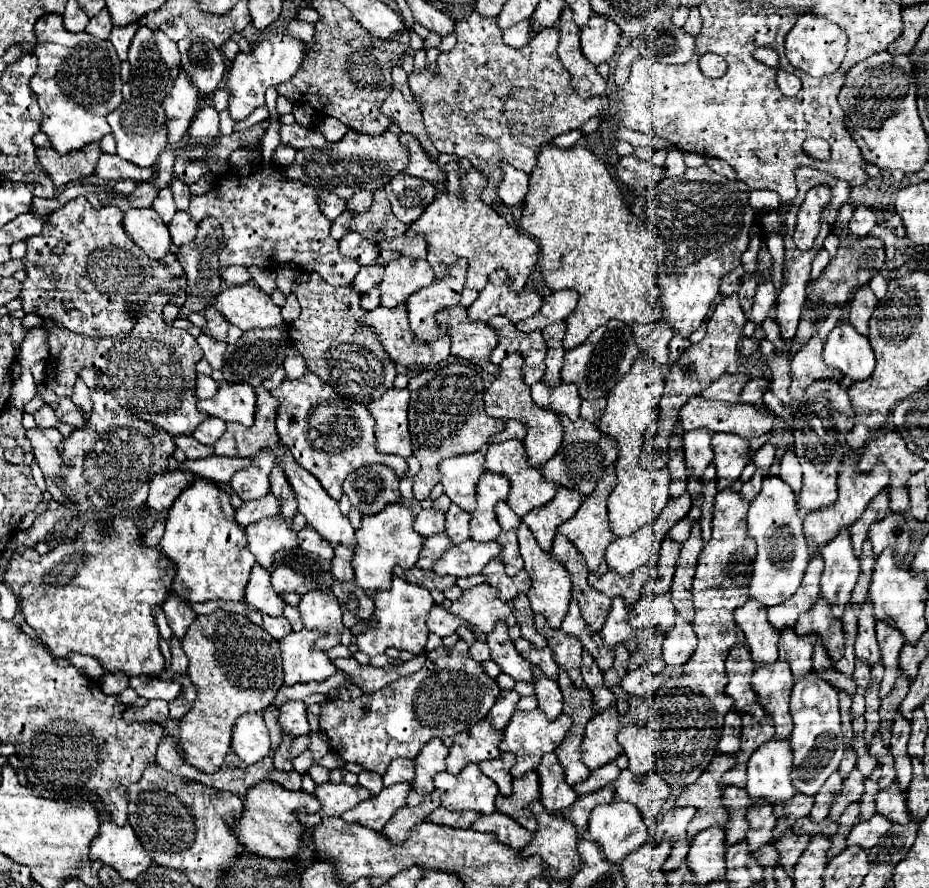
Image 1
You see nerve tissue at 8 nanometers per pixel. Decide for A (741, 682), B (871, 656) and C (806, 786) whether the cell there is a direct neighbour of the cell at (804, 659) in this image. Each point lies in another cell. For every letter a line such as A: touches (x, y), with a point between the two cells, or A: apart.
A: apart
B: apart
C: touches (802, 675)

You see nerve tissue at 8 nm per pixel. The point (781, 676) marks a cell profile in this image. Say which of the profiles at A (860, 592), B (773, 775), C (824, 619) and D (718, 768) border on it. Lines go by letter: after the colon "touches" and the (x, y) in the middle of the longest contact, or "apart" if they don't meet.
A: apart
B: touches (781, 738)
C: apart
D: apart

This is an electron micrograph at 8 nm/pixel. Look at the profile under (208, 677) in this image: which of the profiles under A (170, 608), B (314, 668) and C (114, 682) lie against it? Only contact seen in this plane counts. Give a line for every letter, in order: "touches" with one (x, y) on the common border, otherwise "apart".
A: touches (189, 626)
B: touches (282, 662)
C: apart

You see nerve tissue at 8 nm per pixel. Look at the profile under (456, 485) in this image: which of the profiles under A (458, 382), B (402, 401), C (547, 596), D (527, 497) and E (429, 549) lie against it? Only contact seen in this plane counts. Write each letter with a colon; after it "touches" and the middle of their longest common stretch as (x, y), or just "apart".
A: touches (450, 457)
B: apart
C: apart
D: touches (485, 461)
E: apart

